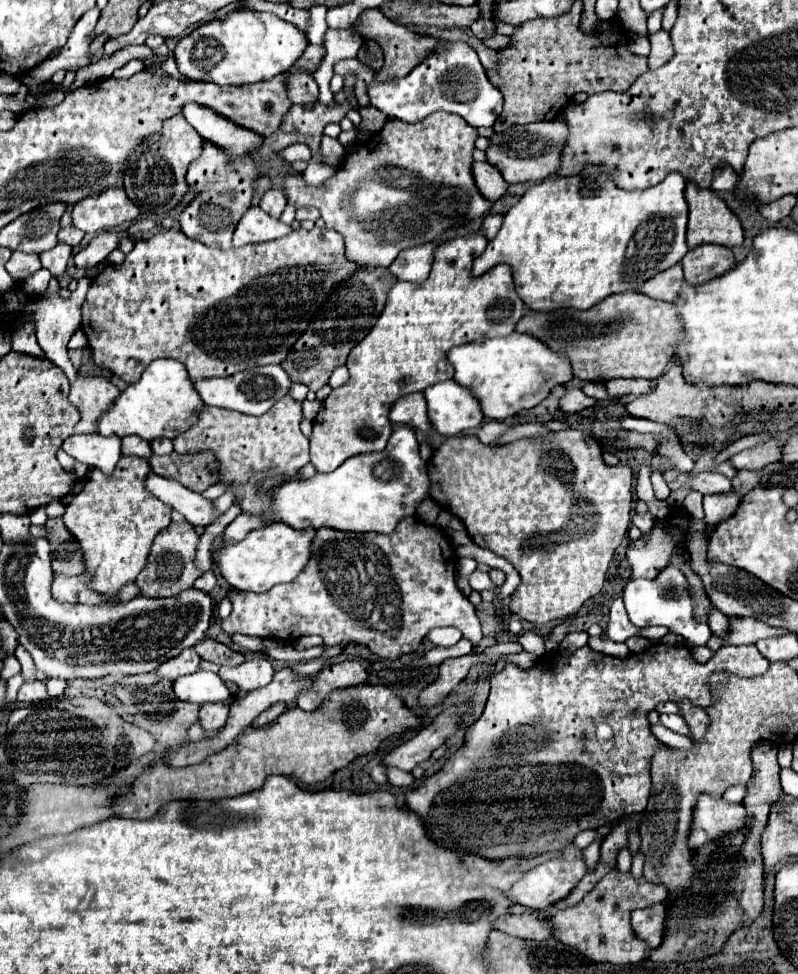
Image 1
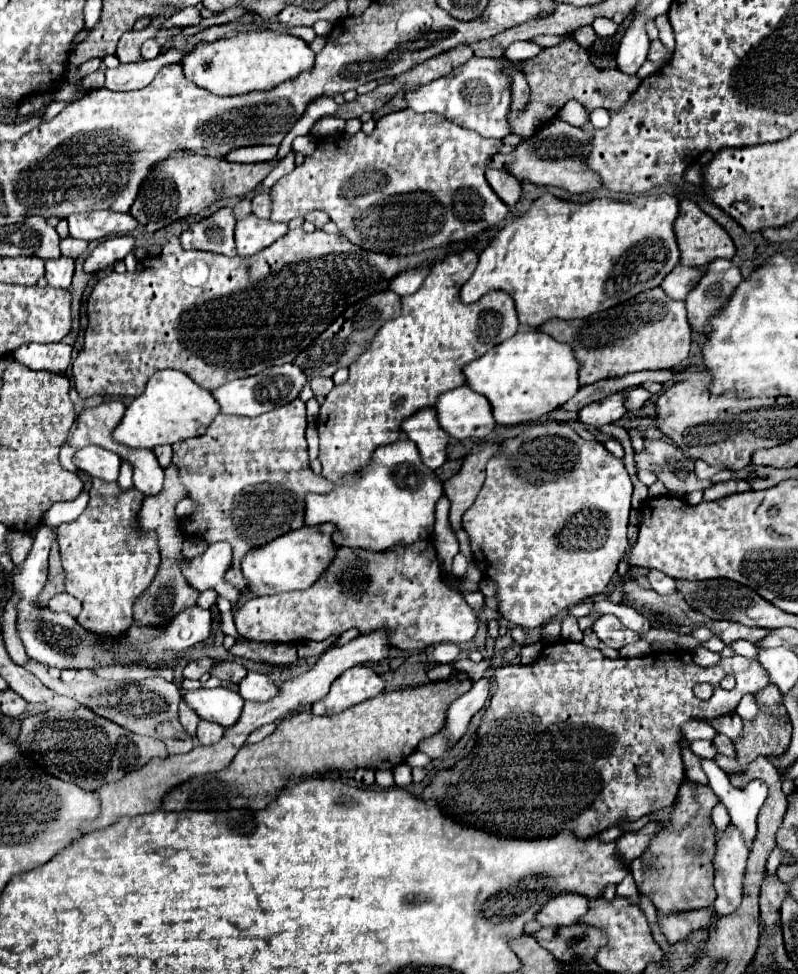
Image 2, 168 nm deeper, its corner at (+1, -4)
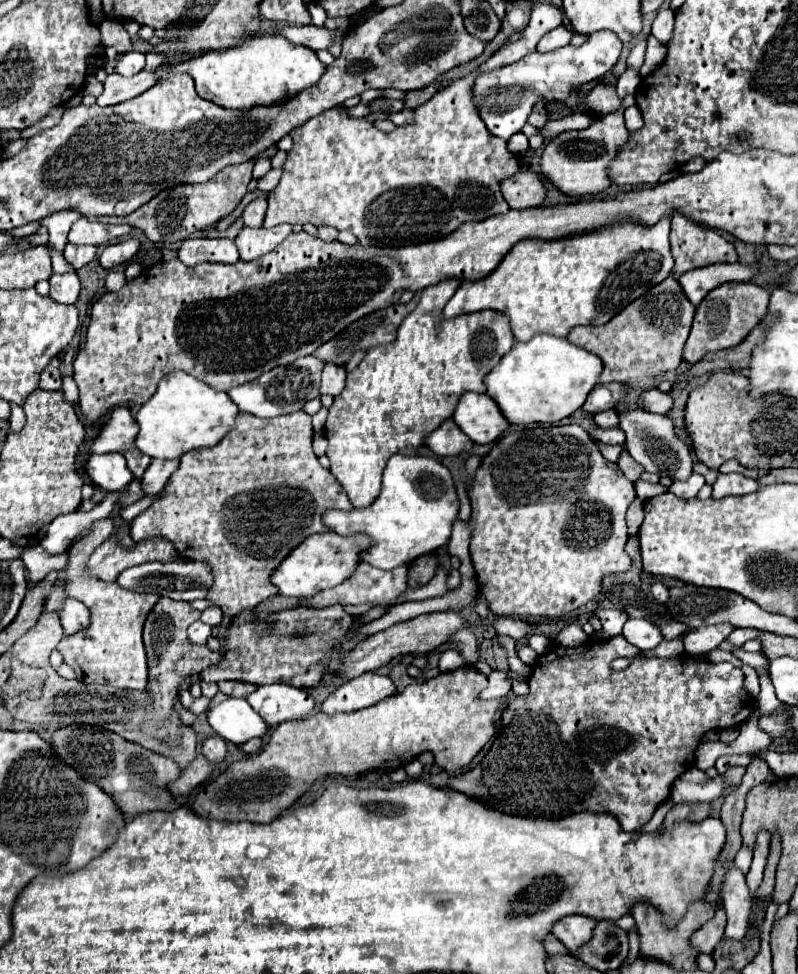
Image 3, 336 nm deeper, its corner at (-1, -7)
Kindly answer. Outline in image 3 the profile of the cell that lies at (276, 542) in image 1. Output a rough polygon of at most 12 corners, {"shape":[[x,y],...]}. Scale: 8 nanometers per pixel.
{"shape":[[308,536],[276,568],[282,596],[310,598],[354,574],[372,540]]}

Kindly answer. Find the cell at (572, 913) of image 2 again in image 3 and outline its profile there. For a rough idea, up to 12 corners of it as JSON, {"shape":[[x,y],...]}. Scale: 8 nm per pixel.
{"shape":[[566,916],[554,936],[576,954],[592,938],[596,920]]}

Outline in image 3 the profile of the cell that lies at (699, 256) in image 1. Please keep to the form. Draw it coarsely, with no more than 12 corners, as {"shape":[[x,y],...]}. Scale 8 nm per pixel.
{"shape":[[722,284],[696,308],[682,360],[738,346],[770,290]]}

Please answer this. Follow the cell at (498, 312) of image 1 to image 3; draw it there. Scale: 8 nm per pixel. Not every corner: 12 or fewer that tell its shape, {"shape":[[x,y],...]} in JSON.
{"shape":[[422,290],[370,348],[326,422],[350,502],[378,498],[514,344],[508,318],[450,320]]}

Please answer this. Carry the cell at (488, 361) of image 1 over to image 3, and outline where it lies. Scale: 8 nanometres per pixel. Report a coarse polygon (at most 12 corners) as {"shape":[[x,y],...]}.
{"shape":[[566,338],[516,342],[484,378],[510,424],[582,408],[598,356]]}

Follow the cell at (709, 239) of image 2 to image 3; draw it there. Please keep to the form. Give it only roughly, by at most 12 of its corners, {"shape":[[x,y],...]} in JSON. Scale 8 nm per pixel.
{"shape":[[678,212],[670,220],[676,276],[738,260],[718,232]]}

